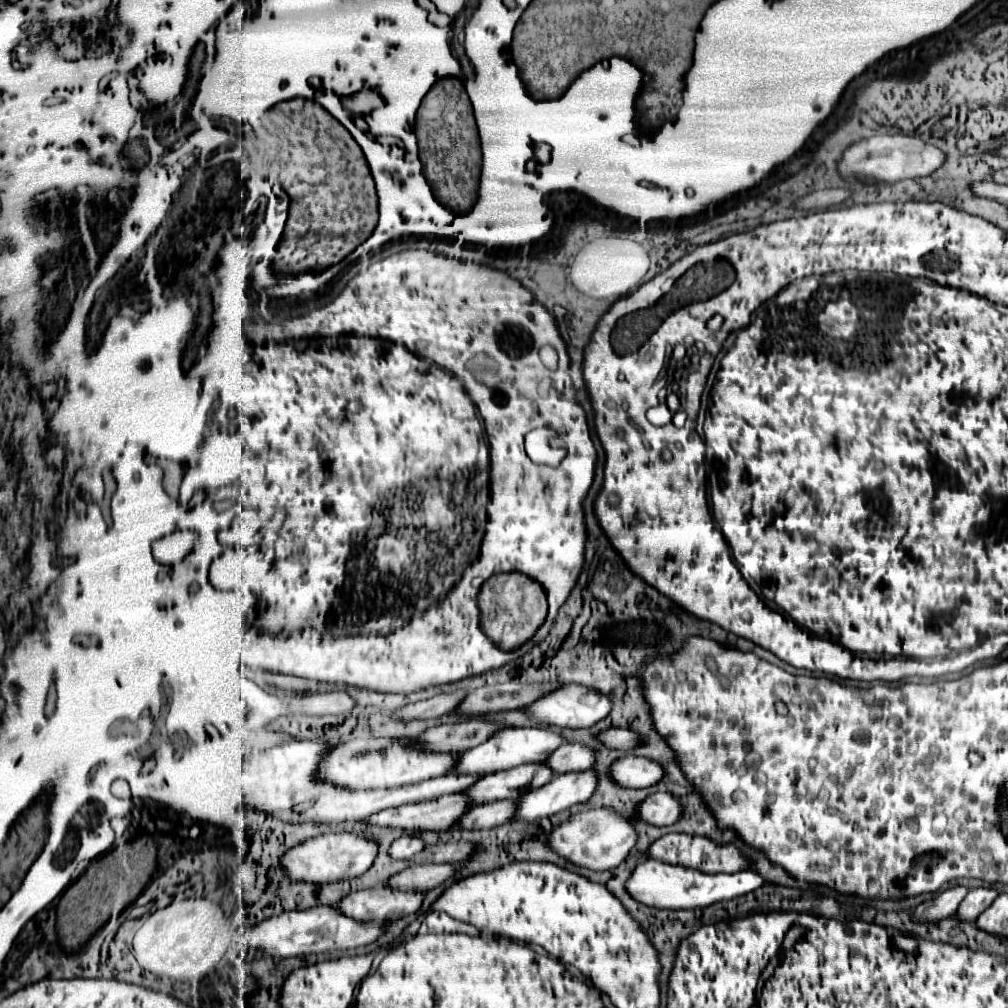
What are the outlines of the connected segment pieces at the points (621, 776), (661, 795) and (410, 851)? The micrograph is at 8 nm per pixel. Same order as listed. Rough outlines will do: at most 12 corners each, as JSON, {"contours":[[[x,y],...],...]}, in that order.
{"contours":[[[623,756],[611,768],[621,786],[647,788],[665,778],[651,758]],[[669,792],[641,802],[639,816],[653,826],[675,824],[683,814]],[[401,836],[391,844],[395,860],[411,860],[423,852],[419,836]]]}

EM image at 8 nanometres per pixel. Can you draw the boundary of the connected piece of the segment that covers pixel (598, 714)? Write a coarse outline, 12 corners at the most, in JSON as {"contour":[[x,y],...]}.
{"contour":[[567,684],[523,710],[559,728],[591,728],[611,698]]}

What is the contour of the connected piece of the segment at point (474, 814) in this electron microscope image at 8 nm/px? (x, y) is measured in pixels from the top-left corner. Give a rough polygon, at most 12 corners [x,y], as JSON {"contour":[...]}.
{"contour":[[515,800],[473,806],[459,828],[485,830],[515,818]]}

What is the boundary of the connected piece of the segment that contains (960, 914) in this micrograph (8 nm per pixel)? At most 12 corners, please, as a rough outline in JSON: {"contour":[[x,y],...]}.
{"contour":[[995,888],[969,890],[957,918],[975,922],[997,898]]}

